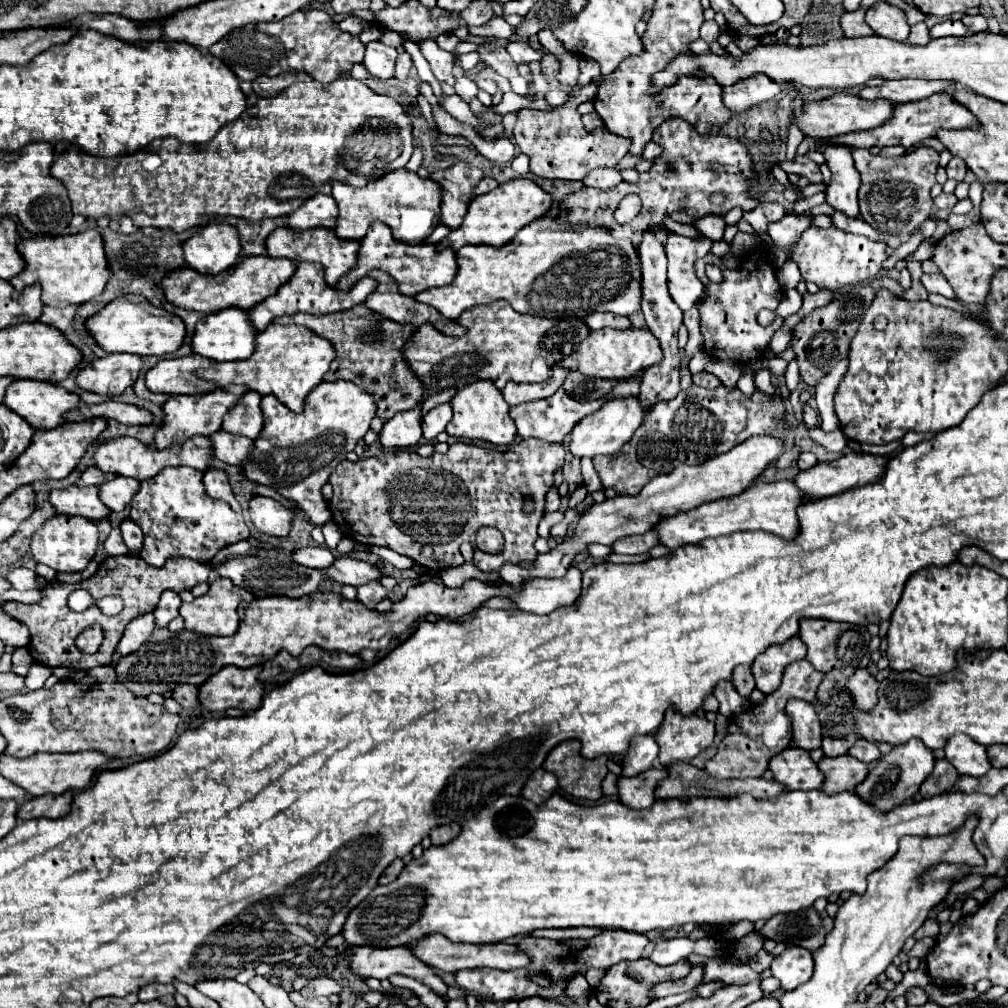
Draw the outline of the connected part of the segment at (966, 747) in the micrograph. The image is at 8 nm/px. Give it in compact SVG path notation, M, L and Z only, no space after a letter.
M952 736L946 744L946 760L964 776L984 776L992 764L982 744L970 740L970 736Z

